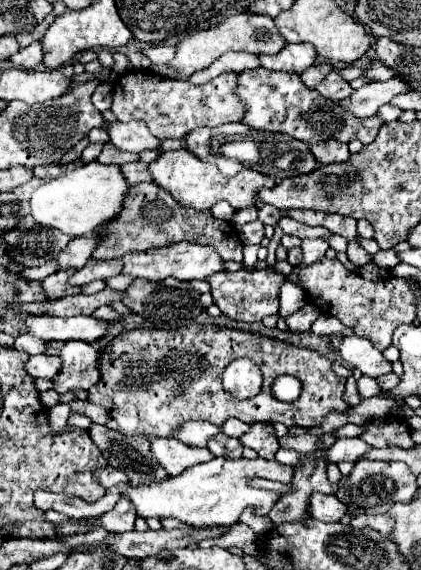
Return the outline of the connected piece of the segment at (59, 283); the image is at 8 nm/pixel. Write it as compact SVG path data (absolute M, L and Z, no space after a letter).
M61 269L61 271L53 273L53 275L49 275L49 277L43 281L43 289L45 289L47 297L49 297L49 299L61 299L61 297L67 297L67 295L77 295L77 293L81 293L79 287L71 287L71 285L67 283L67 279L69 279L73 273L75 273L75 271L71 271L71 269Z

